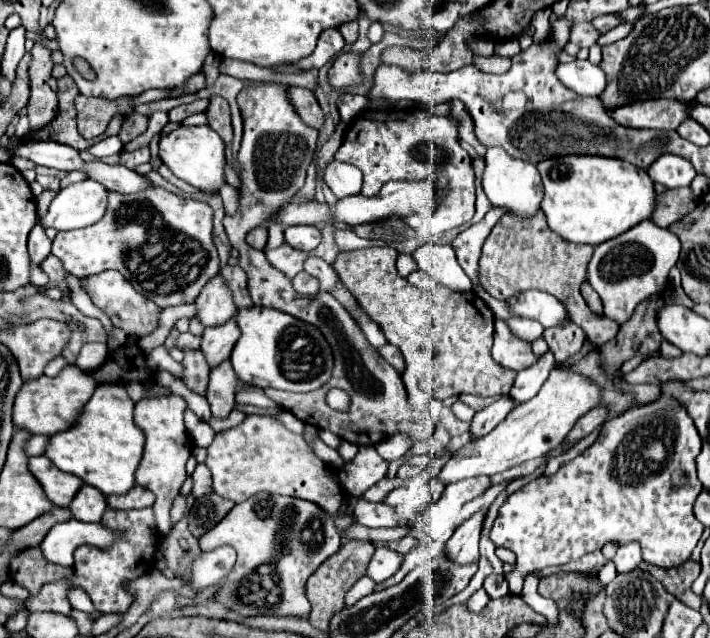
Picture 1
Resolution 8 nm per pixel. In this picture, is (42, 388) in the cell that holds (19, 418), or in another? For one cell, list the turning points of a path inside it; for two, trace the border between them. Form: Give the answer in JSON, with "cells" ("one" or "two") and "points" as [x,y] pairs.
{"cells":"one","points":[[25,390]]}

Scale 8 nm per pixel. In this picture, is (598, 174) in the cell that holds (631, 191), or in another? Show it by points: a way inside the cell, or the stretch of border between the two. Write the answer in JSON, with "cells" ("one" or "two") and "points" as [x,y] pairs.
{"cells":"one","points":[[610,190]]}

